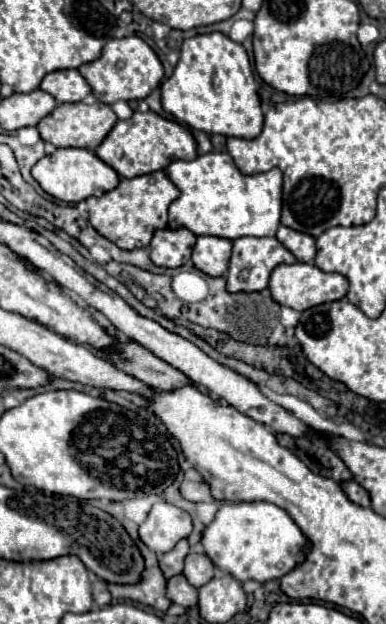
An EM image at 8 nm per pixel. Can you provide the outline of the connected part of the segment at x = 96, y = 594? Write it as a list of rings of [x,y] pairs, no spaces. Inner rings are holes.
[[[97,579],[97,581],[93,583],[93,601],[95,601],[99,607],[109,605],[109,601],[111,601],[111,593],[109,593],[109,589],[107,589],[107,583],[101,581],[101,579]]]

